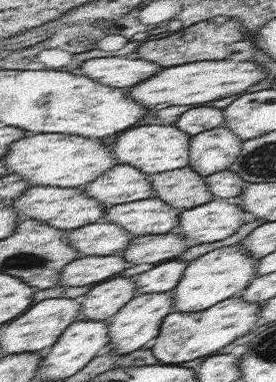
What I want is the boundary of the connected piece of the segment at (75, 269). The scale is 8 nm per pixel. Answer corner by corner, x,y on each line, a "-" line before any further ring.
121,253
112,255
86,255
68,263
62,271
62,286
80,287
104,282
126,269

